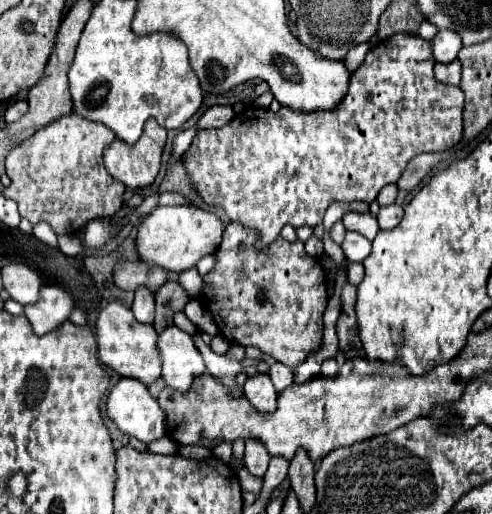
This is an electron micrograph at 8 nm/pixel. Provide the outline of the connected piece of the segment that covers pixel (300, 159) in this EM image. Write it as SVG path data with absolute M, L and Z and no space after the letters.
M396 33L370 47L364 63L352 75L350 93L330 113L292 113L288 107L272 113L268 109L248 107L224 127L202 129L184 153L184 165L194 189L206 205L224 209L230 221L256 227L262 237L258 247L272 243L284 225L316 227L334 201L372 203L384 185L400 179L412 157L444 151L454 147L462 137L464 93L460 87L438 83L432 75L434 63L428 41L416 35Z

